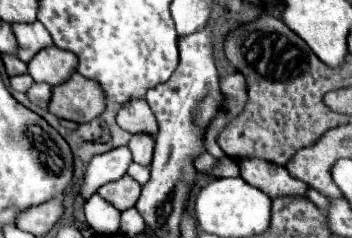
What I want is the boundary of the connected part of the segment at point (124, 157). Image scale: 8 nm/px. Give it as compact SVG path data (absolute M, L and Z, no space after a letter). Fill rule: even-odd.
M126 146L114 148L112 152L94 156L86 168L84 174L84 186L82 186L82 196L90 198L100 186L118 180L126 174L128 164L132 164L132 152L128 152Z

